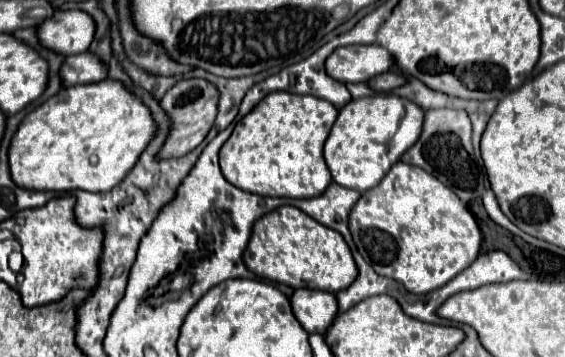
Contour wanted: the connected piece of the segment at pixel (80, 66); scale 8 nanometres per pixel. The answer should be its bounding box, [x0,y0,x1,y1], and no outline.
[61,51,107,87]

